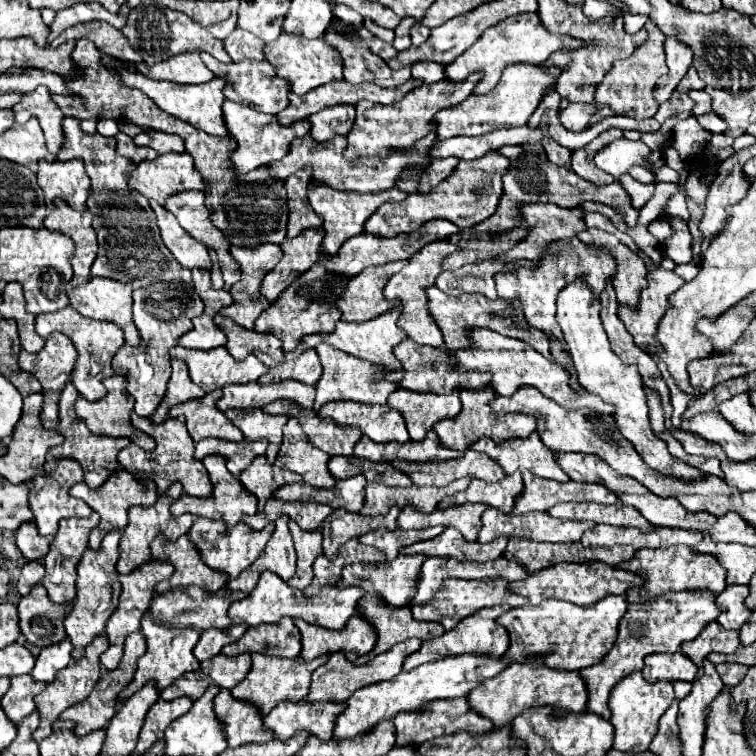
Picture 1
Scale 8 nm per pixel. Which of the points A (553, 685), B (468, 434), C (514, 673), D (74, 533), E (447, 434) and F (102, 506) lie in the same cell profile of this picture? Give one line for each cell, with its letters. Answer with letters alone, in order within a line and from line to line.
A C
B E
D
F

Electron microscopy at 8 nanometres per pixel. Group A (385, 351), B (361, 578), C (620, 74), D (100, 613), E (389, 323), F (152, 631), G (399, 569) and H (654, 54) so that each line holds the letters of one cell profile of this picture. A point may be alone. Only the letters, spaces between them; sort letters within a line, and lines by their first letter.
A E
B G
C H
D
F

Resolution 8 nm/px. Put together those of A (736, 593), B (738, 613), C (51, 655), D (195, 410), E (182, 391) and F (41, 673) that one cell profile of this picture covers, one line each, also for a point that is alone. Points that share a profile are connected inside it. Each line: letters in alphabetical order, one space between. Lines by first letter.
A B
C F
D
E

